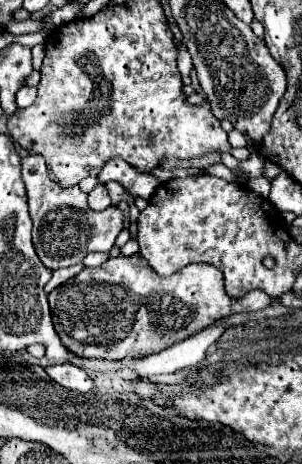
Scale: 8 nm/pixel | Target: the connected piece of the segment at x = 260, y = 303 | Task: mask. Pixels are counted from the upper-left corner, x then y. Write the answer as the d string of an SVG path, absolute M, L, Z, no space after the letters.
M139 253L129 255L129 257L125 255L109 257L109 261L105 261L101 267L95 267L95 269L85 267L79 275L75 275L73 279L69 279L67 283L63 283L61 287L49 293L51 317L53 317L55 331L61 337L61 343L77 357L109 359L109 361L159 353L199 333L201 329L205 329L217 319L229 317L233 313L243 313L243 311L259 311L259 309L265 309L269 303L271 303L271 297L259 289L239 299L229 297L225 293L223 273L205 263L187 265L169 277L159 277Z

